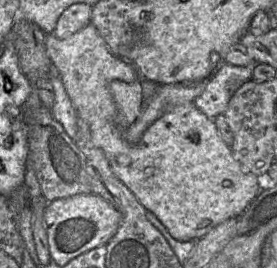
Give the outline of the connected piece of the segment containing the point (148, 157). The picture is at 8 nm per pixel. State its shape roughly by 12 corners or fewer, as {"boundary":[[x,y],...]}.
{"boundary":[[92,23],[46,34],[77,116],[174,239],[261,192],[214,120],[170,108],[137,144],[109,84],[137,73]]}

